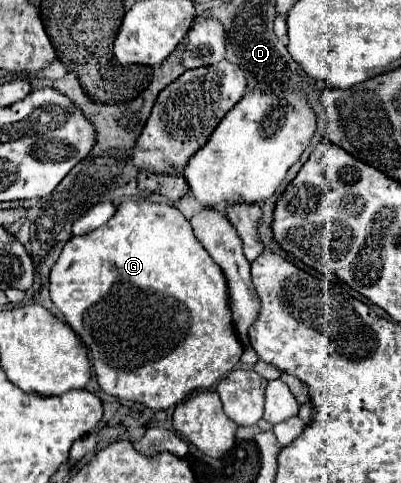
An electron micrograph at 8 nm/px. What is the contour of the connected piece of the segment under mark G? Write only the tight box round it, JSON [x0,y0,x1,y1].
[50,200,244,410]

